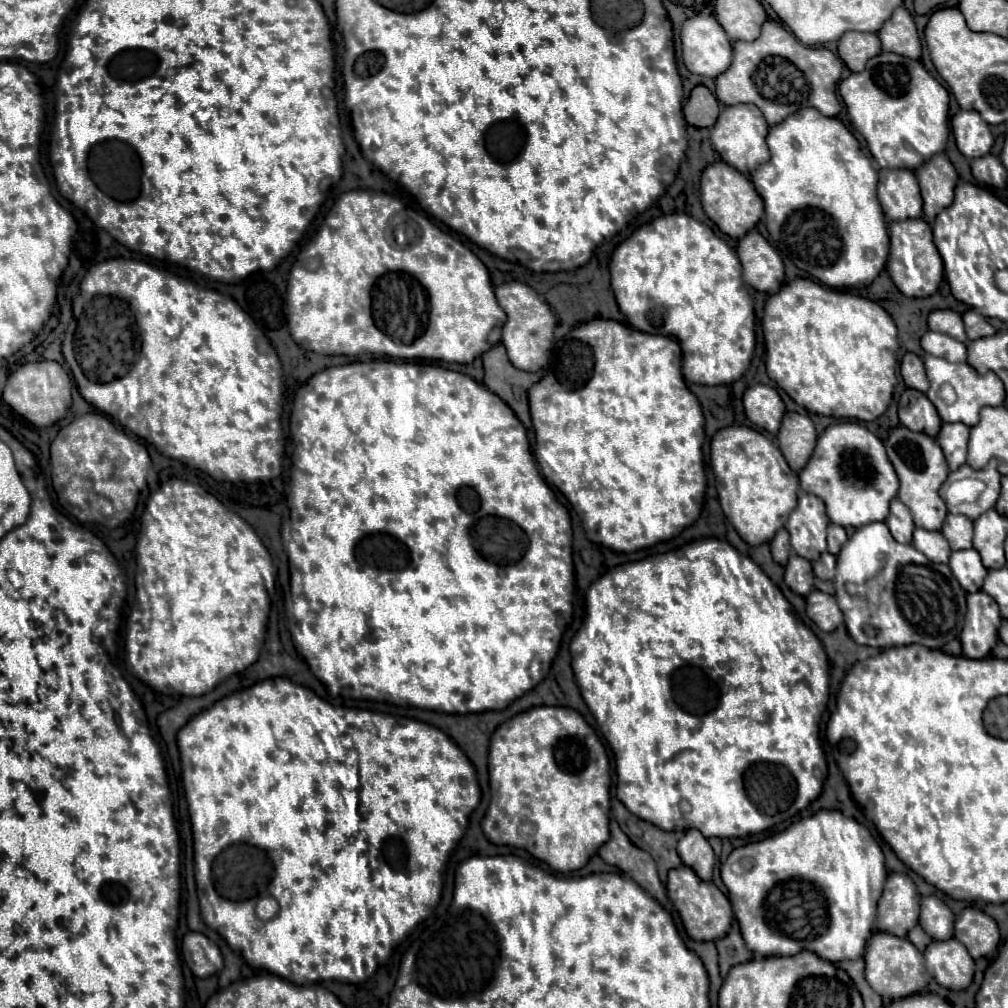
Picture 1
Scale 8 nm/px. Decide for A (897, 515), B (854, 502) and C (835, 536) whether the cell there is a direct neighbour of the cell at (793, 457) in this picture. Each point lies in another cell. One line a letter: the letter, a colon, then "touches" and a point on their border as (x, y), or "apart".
A: apart
B: touches (811, 455)
C: apart

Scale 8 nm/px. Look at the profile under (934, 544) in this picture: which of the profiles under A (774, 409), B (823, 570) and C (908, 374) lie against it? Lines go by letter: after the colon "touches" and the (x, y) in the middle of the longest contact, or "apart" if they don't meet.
A: apart
B: apart
C: apart

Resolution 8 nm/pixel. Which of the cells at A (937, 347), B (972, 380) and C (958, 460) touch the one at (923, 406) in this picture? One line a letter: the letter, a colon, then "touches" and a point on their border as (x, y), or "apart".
A: apart
B: touches (934, 407)
C: touches (939, 431)

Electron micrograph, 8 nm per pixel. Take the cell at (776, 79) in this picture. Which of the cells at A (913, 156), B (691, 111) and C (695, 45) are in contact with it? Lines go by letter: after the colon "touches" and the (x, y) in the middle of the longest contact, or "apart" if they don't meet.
A: touches (838, 94)
B: touches (718, 99)
C: touches (730, 62)

